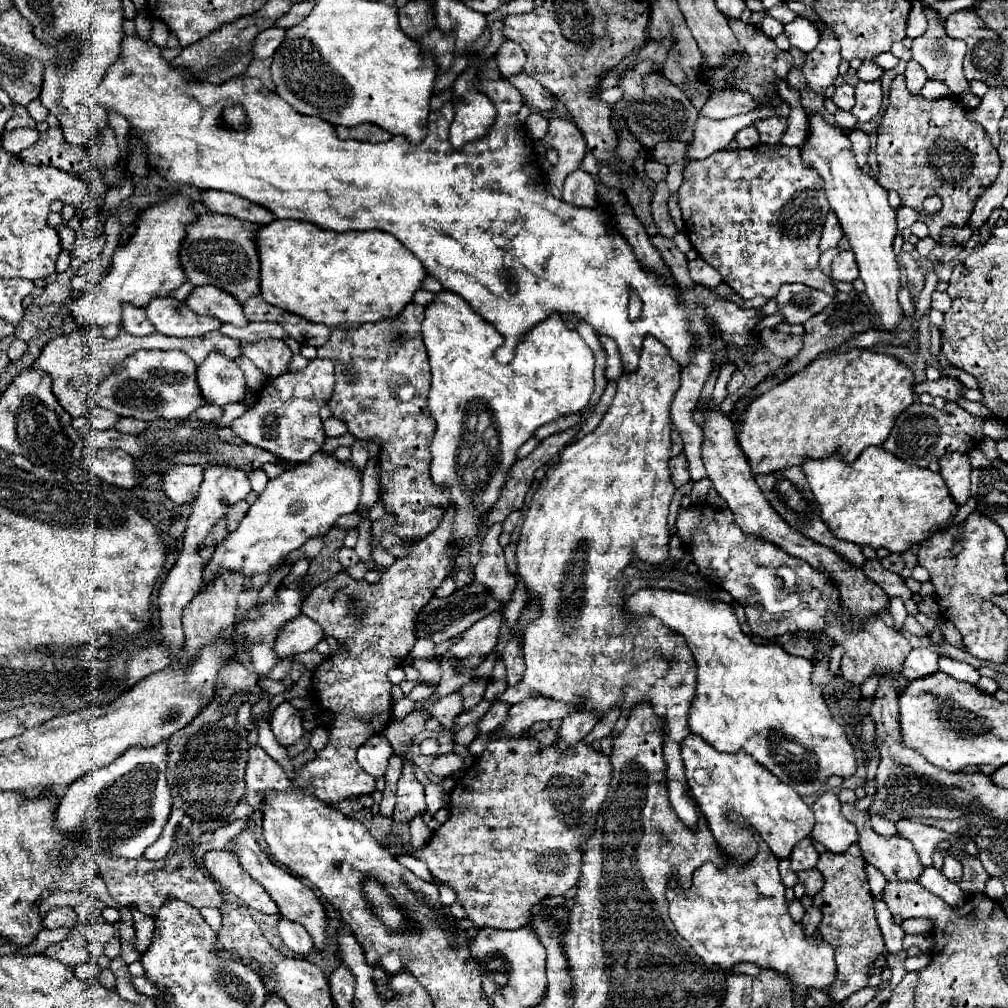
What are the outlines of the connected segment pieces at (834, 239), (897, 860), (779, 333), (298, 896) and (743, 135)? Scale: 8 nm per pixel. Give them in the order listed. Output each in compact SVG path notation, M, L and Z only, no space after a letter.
M830 210L828 216L826 216L826 224L824 224L824 232L822 232L822 240L820 240L820 252L824 250L830 250L830 248L836 248L838 242L842 240L842 226L836 218L836 214Z
M842 804L842 814L844 814L846 820L850 820L850 822L858 828L858 834L860 834L860 842L858 842L858 844L860 844L860 848L862 848L862 852L864 852L866 862L872 864L872 866L876 866L886 880L894 880L894 882L908 880L908 882L914 882L914 880L920 878L924 866L922 866L922 862L920 862L920 858L918 858L918 852L914 850L914 846L912 846L910 840L906 840L906 838L902 838L902 836L890 836L890 838L888 838L888 836L876 834L876 832L872 830L872 826L870 826L870 816L868 816L868 812L858 810L854 804Z
M778 324L774 328L762 330L762 346L764 350L780 356L780 358L796 358L796 354L802 350L802 338L804 338L804 326L798 324Z
M244 830L242 834L238 834L236 838L236 846L234 846L234 852L240 856L240 862L244 866L244 870L254 878L258 880L260 884L264 884L266 892L272 896L272 900L278 904L280 908L280 916L282 918L288 918L292 922L298 922L306 928L306 932L312 936L314 940L314 948L316 950L324 950L326 948L326 926L328 926L328 920L326 920L326 912L324 912L324 906L322 902L318 900L318 896L312 892L312 888L308 888L300 878L288 874L282 866L270 862L270 858L266 856L266 852L262 852L260 844L256 842L254 834L250 830Z
M744 128L744 130L740 130L740 134L736 134L736 142L738 142L742 148L758 146L758 144L760 144L758 130L756 130L756 128Z

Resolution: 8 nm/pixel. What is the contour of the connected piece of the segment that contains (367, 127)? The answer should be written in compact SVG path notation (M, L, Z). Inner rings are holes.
M360 124L352 130L344 128L344 126L338 126L336 128L338 132L338 138L342 140L362 140L362 142L386 142L390 140L392 136L386 132L386 130L380 130L378 126L372 126L372 124Z

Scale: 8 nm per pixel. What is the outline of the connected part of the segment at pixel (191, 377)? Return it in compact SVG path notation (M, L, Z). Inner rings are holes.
M138 350L138 354L132 354L126 358L126 362L108 376L90 396L98 406L108 408L116 412L118 416L132 416L140 418L144 422L154 422L158 418L162 420L186 420L196 408L208 404L200 392L200 386L196 382L196 364L190 356L184 352L158 352L158 350Z

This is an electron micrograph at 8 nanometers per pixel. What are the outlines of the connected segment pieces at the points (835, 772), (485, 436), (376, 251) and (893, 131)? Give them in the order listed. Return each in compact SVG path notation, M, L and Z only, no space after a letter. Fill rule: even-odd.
M638 590L636 594L632 594L628 598L628 614L632 616L644 616L644 614L652 614L652 616L658 616L664 624L668 624L668 628L676 630L678 634L682 634L686 638L686 644L690 646L692 655L698 668L698 688L696 688L696 698L690 706L690 728L692 728L692 734L704 738L708 744L712 744L718 752L728 752L728 754L734 754L734 752L740 752L744 750L746 754L750 754L758 764L762 764L764 768L772 770L774 776L778 776L782 782L786 782L788 786L792 786L798 796L808 796L808 794L816 794L818 790L822 790L822 786L828 782L830 776L842 776L842 778L850 778L856 774L858 770L858 762L856 762L856 756L854 756L854 748L852 744L848 742L846 738L846 732L844 732L844 726L830 714L828 710L828 704L826 704L826 696L824 696L824 690L816 684L812 684L812 662L806 660L806 658L798 658L798 656L790 656L788 652L782 650L782 646L758 646L754 644L740 628L740 622L734 614L734 608L730 604L722 604L722 602L708 602L704 598L696 598L696 596L690 596L690 594L684 594L684 592L676 592L676 590Z
M448 290L436 294L436 300L426 306L422 336L432 366L428 408L436 420L436 432L430 444L430 476L436 486L448 486L450 490L450 506L456 510L452 544L458 550L468 550L468 570L474 572L474 566L480 560L486 514L496 504L506 482L506 474L516 462L516 450L530 440L540 426L568 414L578 414L590 402L594 392L594 354L580 334L576 330L568 330L564 320L554 314L552 318L540 322L526 340L516 346L512 362L498 364L494 352L504 344L500 332L490 322L484 322L468 306L468 302Z
M274 220L266 224L256 234L258 254L260 254L260 296L290 314L302 316L310 322L320 322L330 328L352 330L366 322L380 322L396 318L414 294L422 288L426 270L422 262L406 250L392 234L368 230L368 232L344 232L336 234L330 230L320 230L308 222L296 220Z
M898 76L890 86L890 98L888 108L882 116L882 122L878 126L878 144L876 144L876 156L878 156L878 182L886 190L896 190L904 206L910 206L920 212L920 220L928 226L930 236L940 242L940 236L946 226L966 226L968 218L972 214L972 206L976 198L988 188L988 182L996 178L996 172L1000 170L1000 156L996 154L996 148L990 142L990 136L986 130L970 122L966 118L966 110L960 100L946 96L938 100L924 100L922 96L912 96L904 84L904 76ZM928 196L940 196L942 198L942 210L936 214L922 212L922 202Z

